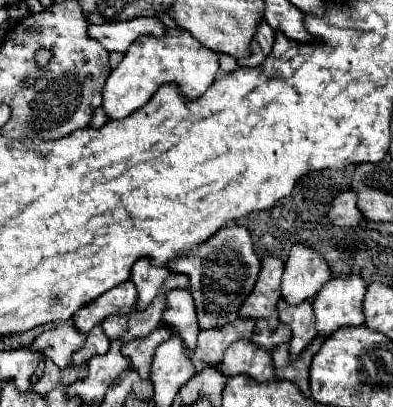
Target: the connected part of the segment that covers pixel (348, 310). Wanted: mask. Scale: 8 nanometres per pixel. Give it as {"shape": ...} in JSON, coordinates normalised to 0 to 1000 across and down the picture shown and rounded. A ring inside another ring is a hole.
{"shape":[[[919,678],[842,683],[796,737],[807,826],[842,826],[873,801],[919,801],[934,698]]]}

